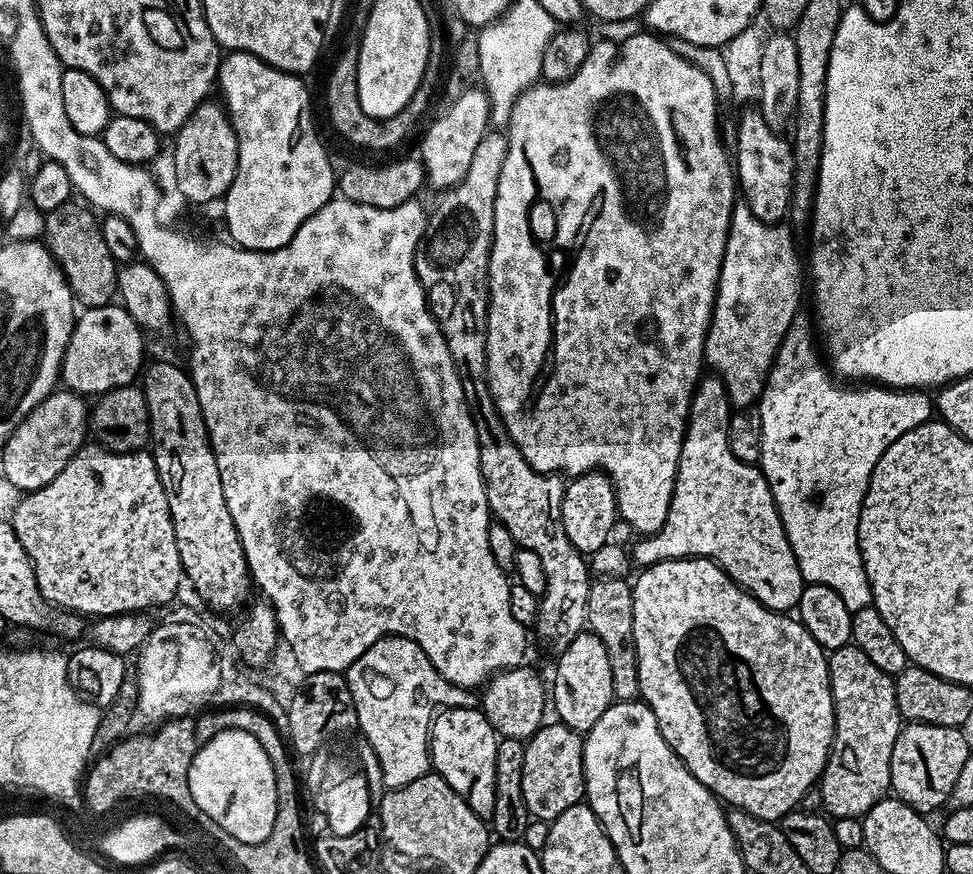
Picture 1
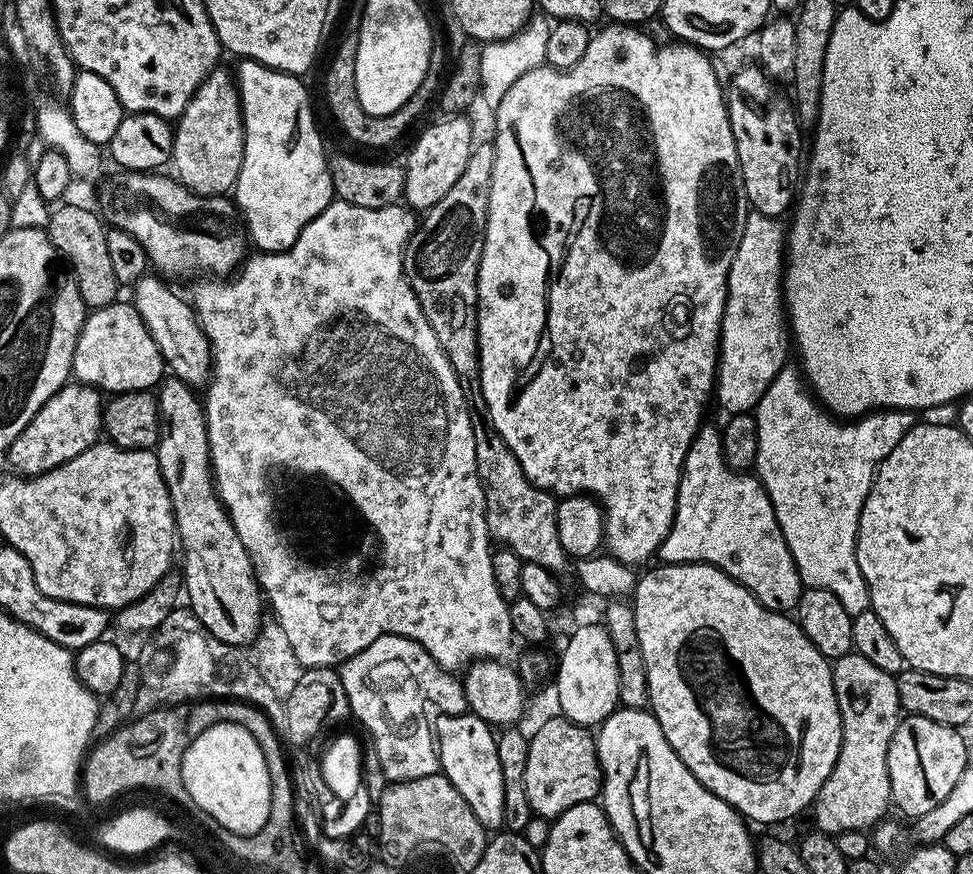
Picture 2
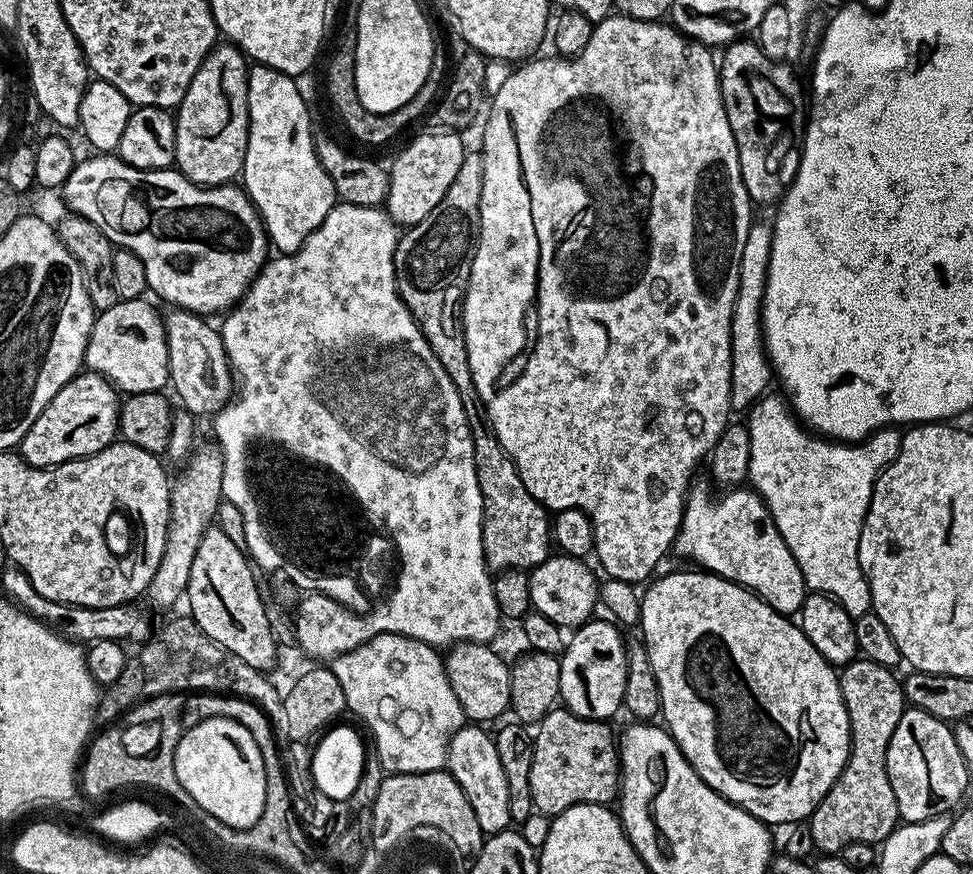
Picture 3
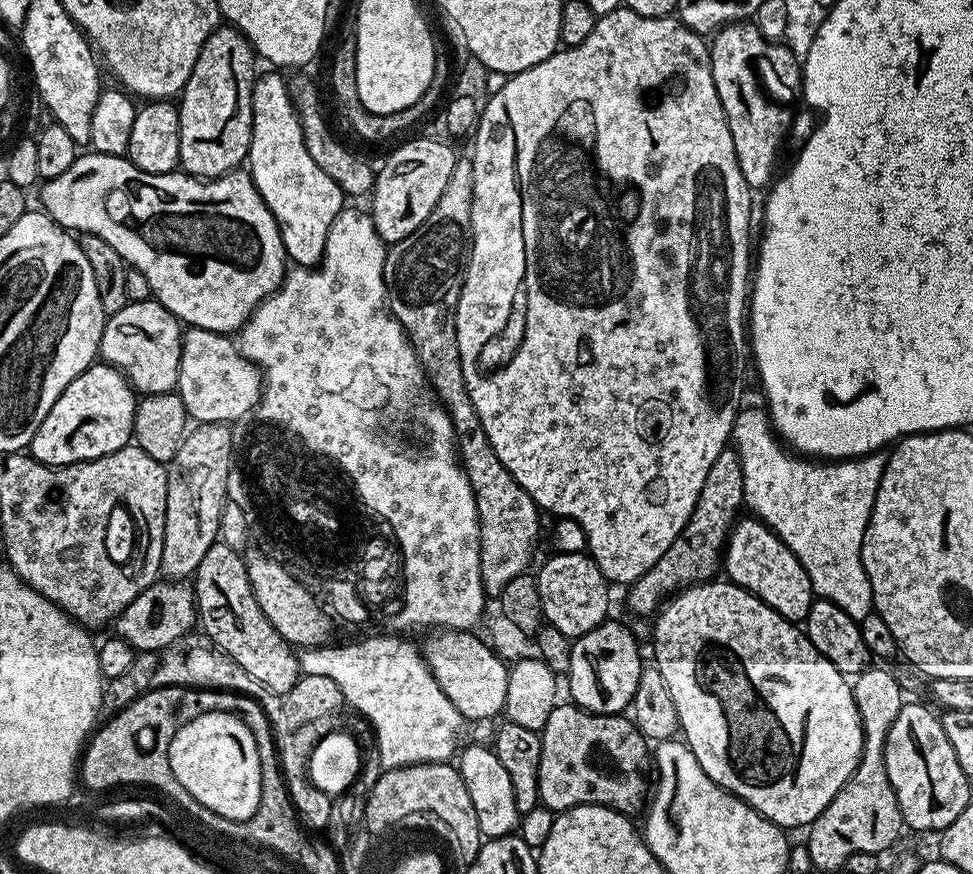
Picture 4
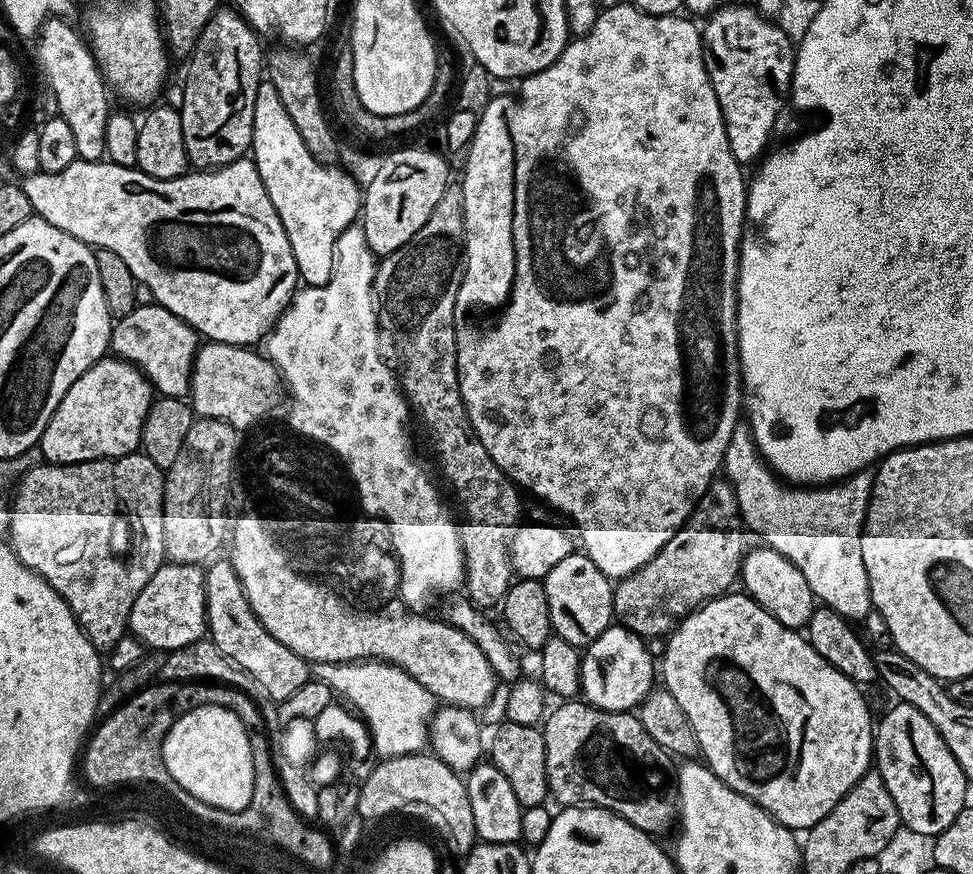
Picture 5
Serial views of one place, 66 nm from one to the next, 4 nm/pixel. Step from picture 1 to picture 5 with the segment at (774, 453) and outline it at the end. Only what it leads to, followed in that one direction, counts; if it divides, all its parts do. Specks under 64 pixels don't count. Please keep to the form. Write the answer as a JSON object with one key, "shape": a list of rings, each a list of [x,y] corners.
{"shape":[[[738,426],[734,430],[734,434],[726,446],[722,472],[726,479],[734,486],[734,498],[738,498],[738,510],[744,520],[745,529],[747,529],[751,535],[753,532],[754,535],[761,536],[761,538],[764,539],[761,541],[763,541],[767,547],[778,550],[778,554],[782,554],[787,560],[794,562],[794,566],[798,566],[798,570],[802,570],[802,575],[806,578],[806,583],[810,585],[810,590],[816,595],[817,601],[819,601],[823,607],[834,610],[839,616],[843,616],[844,619],[849,622],[863,622],[866,618],[866,614],[873,611],[870,582],[866,578],[866,566],[862,562],[862,534],[864,533],[864,521],[868,519],[868,501],[872,499],[873,473],[868,470],[855,472],[846,480],[841,480],[835,484],[825,484],[823,486],[789,486],[768,467],[768,463],[764,461],[763,456],[760,455],[760,451],[756,448],[751,428],[747,426]]]}

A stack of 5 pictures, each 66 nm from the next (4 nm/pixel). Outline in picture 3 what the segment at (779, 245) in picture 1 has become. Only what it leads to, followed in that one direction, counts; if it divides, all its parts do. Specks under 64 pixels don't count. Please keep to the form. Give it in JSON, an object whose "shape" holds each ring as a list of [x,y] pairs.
{"shape":[[[760,222],[753,223],[752,228],[747,234],[746,246],[743,247],[742,262],[739,266],[739,288],[738,298],[735,299],[734,314],[732,315],[731,322],[731,404],[732,408],[737,411],[745,411],[756,403],[757,400],[769,389],[767,388],[769,382],[772,382],[772,371],[771,363],[767,358],[767,349],[764,347],[764,336],[763,336],[763,305],[764,305],[764,294],[765,294],[765,282],[768,277],[769,258],[770,258],[770,246],[772,245],[772,227],[769,223],[760,224]]]}

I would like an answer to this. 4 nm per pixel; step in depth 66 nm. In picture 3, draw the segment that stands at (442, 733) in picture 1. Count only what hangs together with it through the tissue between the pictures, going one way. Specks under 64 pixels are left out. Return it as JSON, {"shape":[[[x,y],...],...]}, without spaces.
{"shape":[[[465,726],[453,733],[448,746],[447,771],[451,772],[458,786],[462,786],[462,794],[474,806],[474,818],[478,818],[478,826],[485,834],[499,834],[513,823],[510,814],[510,790],[506,790],[506,774],[502,774],[502,762],[498,762],[496,741],[491,735],[483,732],[480,726]]]}

